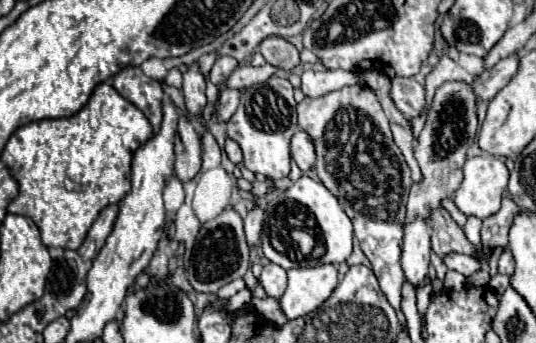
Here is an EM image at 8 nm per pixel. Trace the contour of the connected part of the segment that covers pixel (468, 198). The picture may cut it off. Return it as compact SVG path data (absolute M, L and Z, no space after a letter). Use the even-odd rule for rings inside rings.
M489 154L467 158L463 182L459 190L455 190L453 202L463 214L483 220L499 210L507 180L509 170L499 158Z

